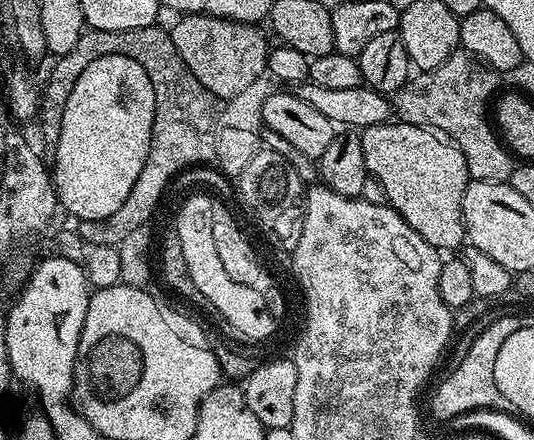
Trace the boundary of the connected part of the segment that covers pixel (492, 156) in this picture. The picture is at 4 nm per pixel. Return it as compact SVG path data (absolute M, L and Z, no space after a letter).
M455 51L451 57L444 59L444 63L440 63L440 67L415 72L409 81L404 82L392 94L392 109L399 122L418 125L421 129L433 129L435 133L453 141L464 155L466 170L470 172L470 181L509 182L516 161L500 140L490 114L492 102L499 92L498 80L500 80L499 74L483 61L465 51Z

